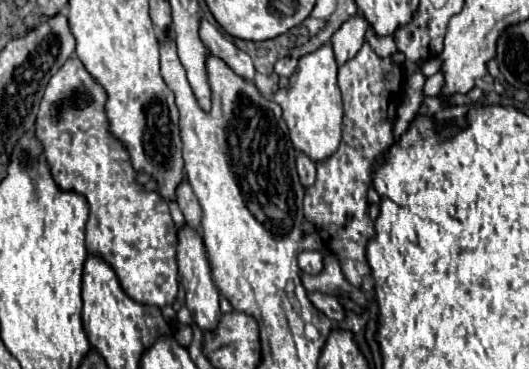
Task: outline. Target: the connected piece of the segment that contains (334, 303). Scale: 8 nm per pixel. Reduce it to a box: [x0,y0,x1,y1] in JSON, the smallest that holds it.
[309,292,345,322]

